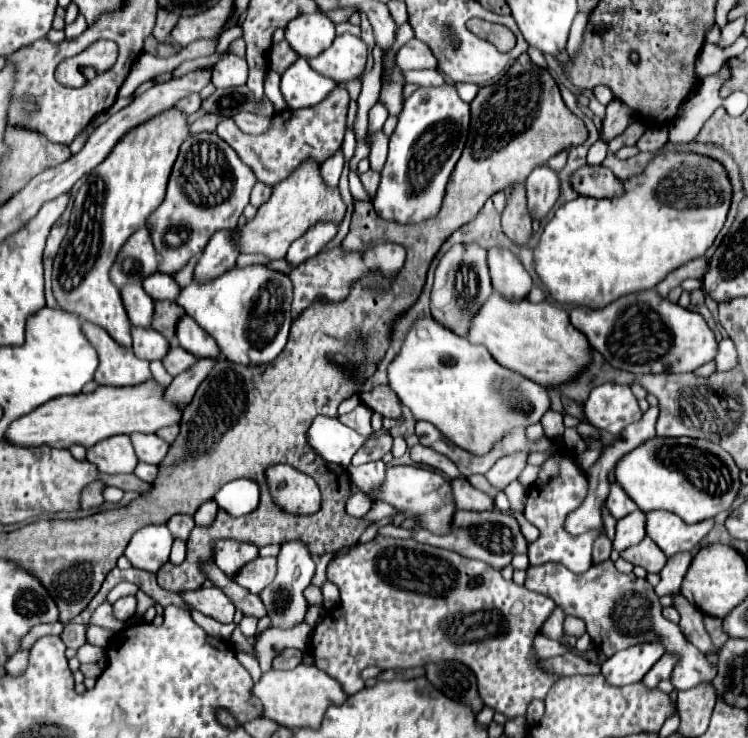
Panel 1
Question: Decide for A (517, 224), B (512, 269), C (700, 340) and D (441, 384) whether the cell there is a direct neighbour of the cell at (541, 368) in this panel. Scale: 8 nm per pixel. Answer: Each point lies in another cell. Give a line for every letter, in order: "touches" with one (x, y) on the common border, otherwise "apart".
A: apart
B: touches (508, 299)
C: touches (578, 330)
D: touches (504, 364)

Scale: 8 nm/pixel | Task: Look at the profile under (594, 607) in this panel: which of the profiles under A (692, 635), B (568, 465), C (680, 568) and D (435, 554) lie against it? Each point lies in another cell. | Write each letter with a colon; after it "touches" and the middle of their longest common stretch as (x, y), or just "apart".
A: touches (690, 641)
B: touches (563, 564)
C: touches (655, 593)
D: touches (541, 593)

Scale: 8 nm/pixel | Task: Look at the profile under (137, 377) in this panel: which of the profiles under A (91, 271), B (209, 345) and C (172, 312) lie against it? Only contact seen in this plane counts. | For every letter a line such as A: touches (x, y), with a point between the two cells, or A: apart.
A: touches (106, 332)
B: apart
C: apart

